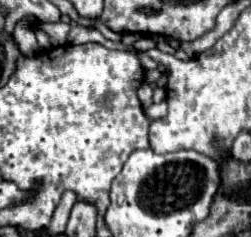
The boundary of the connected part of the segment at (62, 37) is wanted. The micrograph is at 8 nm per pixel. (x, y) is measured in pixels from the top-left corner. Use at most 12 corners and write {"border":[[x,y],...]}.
{"border":[[38,24],[48,32],[52,46],[64,46],[70,24]]}

